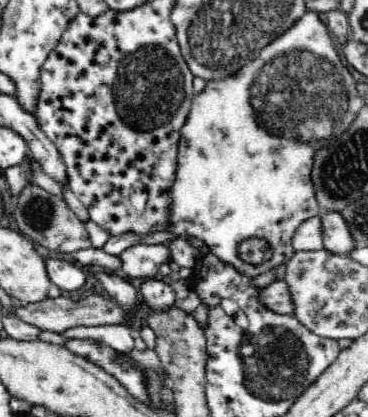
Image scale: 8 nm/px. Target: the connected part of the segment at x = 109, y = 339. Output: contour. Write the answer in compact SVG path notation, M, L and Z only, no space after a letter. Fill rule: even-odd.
M102 325L84 327L78 326L67 329L62 333L64 338L72 339L90 339L93 341L102 342L113 348L116 352L128 354L132 352L134 347L134 337L129 326L120 325Z

